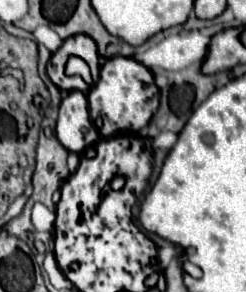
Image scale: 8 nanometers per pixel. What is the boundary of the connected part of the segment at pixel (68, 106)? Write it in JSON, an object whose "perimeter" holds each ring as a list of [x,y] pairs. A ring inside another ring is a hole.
{"perimeter":[[[74,90],[62,98],[58,108],[56,136],[66,150],[77,155],[93,147],[101,138],[88,112],[86,94]]]}

